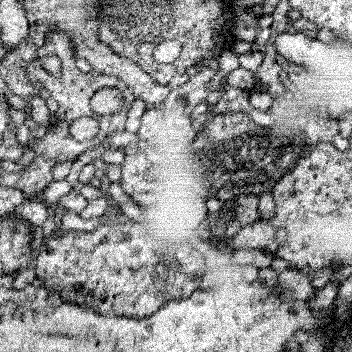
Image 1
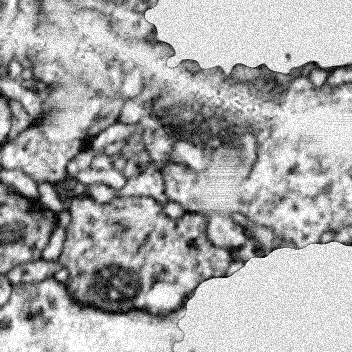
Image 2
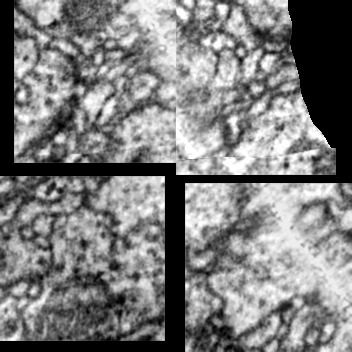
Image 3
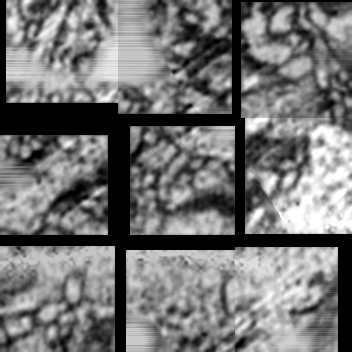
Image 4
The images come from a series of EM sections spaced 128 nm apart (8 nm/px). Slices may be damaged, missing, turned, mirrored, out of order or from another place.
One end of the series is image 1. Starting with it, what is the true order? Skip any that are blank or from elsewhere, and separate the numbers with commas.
1, 2, 4, 3

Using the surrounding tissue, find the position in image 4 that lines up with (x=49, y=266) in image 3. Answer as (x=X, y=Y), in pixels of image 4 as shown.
(x=89, y=303)

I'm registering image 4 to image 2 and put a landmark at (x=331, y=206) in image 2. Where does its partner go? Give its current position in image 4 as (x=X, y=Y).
(x=333, y=269)

